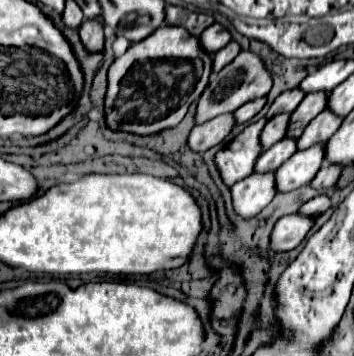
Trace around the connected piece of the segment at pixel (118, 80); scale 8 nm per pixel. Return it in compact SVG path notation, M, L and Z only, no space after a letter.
M180 26L154 30L148 38L132 44L108 68L108 90L104 96L106 128L150 136L178 126L188 106L204 92L210 70L212 58L200 50L196 36L190 36Z

